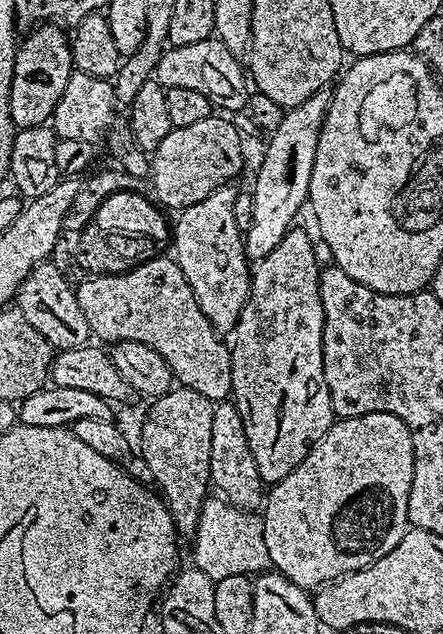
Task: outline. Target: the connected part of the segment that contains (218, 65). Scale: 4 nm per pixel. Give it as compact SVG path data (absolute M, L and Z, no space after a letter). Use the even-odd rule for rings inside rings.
M212 37L194 44L168 47L153 73L165 89L188 88L202 92L218 109L244 111L249 105L251 86L242 59L232 54L223 42ZM246 82L246 83L245 83Z

